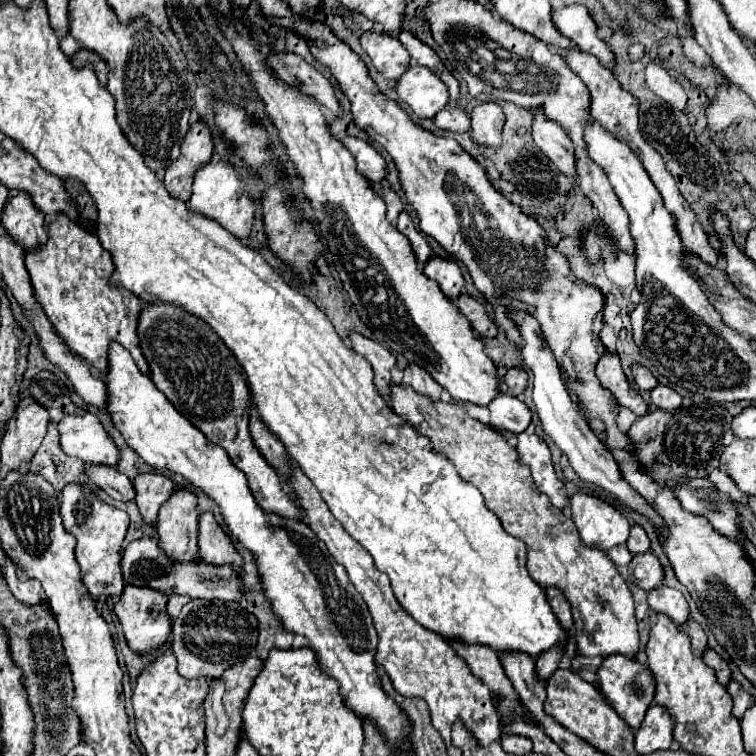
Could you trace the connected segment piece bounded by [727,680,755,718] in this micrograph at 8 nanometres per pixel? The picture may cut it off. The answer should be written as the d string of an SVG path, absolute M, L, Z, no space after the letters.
M731 680L727 684L727 690L729 690L731 698L733 698L733 714L737 718L741 718L745 714L745 708L749 708L755 702L755 698L739 682L735 682L735 680Z

